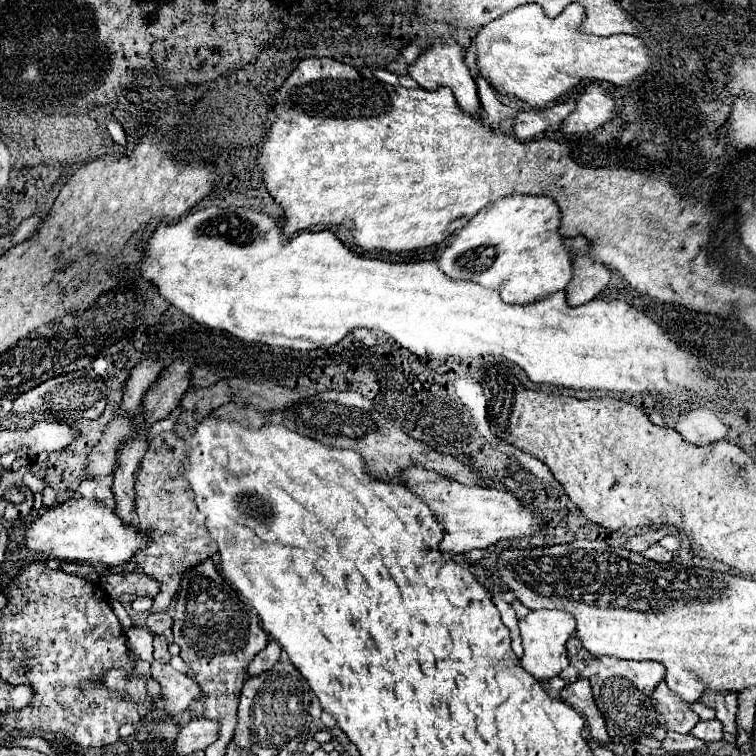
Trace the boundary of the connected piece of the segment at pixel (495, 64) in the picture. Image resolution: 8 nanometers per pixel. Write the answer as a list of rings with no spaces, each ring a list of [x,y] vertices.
[[[523,4],[517,6],[517,10],[505,12],[503,16],[495,18],[493,22],[485,24],[477,36],[475,36],[475,48],[477,48],[477,72],[481,78],[485,78],[491,86],[497,90],[503,90],[507,96],[513,96],[521,102],[525,102],[533,110],[545,108],[545,104],[555,102],[561,98],[567,90],[571,90],[581,80],[605,80],[615,86],[627,86],[637,76],[649,70],[651,62],[647,56],[647,48],[643,40],[637,36],[593,36],[593,34],[581,34],[579,24],[585,16],[583,6],[569,4],[557,18],[547,18],[541,6]]]

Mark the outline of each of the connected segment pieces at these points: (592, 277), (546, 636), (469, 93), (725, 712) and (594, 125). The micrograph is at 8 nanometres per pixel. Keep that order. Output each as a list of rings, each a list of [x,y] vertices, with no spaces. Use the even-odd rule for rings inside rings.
[[[575,236],[567,240],[567,244],[573,260],[573,280],[565,288],[567,302],[571,306],[581,306],[591,302],[607,286],[611,272],[589,254],[589,242],[583,236]]]
[[[535,610],[529,612],[525,618],[519,620],[521,630],[521,644],[523,644],[523,656],[519,658],[519,666],[529,672],[539,682],[545,682],[553,676],[557,676],[561,670],[569,666],[569,658],[565,652],[565,642],[573,634],[573,616],[563,610]]]
[[[443,44],[443,46],[435,46],[429,52],[421,54],[417,58],[415,64],[409,66],[409,76],[425,90],[435,90],[439,86],[447,86],[453,90],[455,102],[457,106],[467,112],[467,114],[479,114],[481,112],[481,104],[479,104],[479,96],[477,96],[477,86],[473,76],[469,74],[469,68],[463,62],[463,50],[457,44]]]
[[[705,694],[705,698],[701,698],[701,702],[717,712],[717,720],[723,724],[725,732],[729,732],[733,736],[737,734],[737,726],[735,726],[737,694],[725,694],[725,698],[715,696],[715,694]]]
[[[591,84],[577,100],[577,108],[561,122],[559,130],[563,134],[587,134],[609,122],[613,114],[613,98],[601,86]]]

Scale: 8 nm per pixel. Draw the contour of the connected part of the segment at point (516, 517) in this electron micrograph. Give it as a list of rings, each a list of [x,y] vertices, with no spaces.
[[[415,466],[409,470],[401,470],[399,480],[407,490],[417,494],[433,510],[435,518],[443,524],[443,540],[439,542],[441,552],[463,554],[473,548],[483,550],[501,540],[529,536],[539,530],[539,522],[535,520],[533,510],[523,506],[509,492],[483,486],[465,486],[441,474],[433,474],[431,470]]]

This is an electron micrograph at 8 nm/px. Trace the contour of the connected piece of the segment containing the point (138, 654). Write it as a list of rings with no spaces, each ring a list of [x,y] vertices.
[[[131,626],[127,632],[127,646],[129,650],[133,650],[131,654],[139,660],[147,660],[147,662],[153,662],[153,656],[151,656],[151,642],[153,642],[153,634],[147,630],[147,628],[139,628],[139,626]]]

